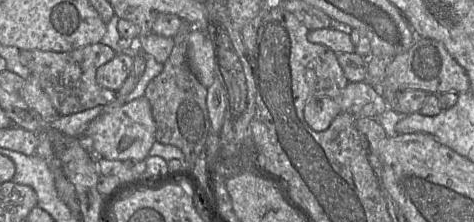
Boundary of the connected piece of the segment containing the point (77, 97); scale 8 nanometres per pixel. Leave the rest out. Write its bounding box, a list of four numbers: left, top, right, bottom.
[19,43,116,116]

